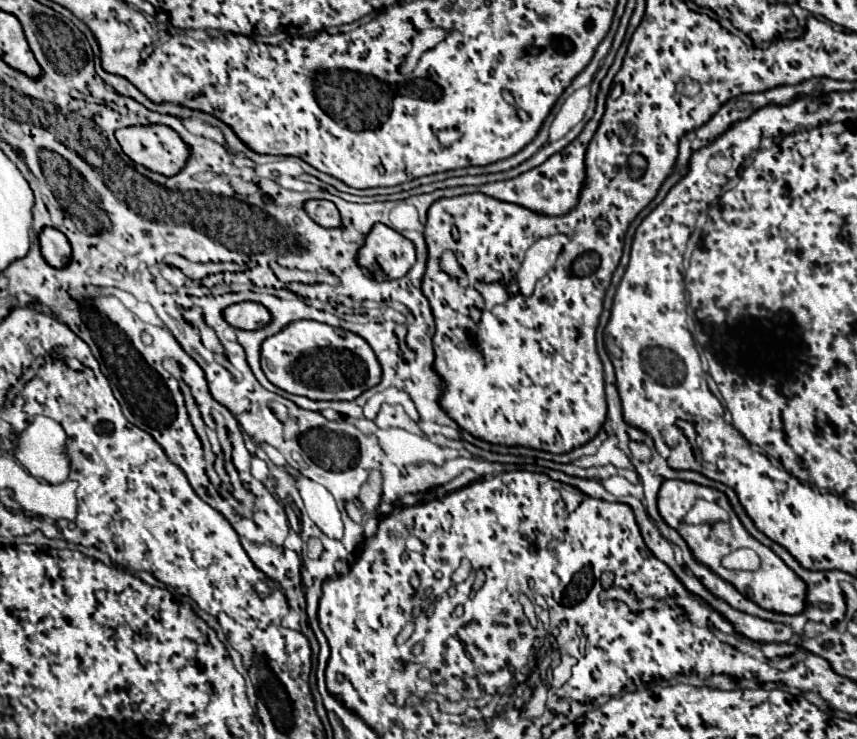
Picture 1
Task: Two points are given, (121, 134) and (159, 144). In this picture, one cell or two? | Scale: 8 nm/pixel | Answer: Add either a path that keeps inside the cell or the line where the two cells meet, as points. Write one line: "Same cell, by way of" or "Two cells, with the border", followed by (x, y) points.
Same cell, by way of (146, 138)

